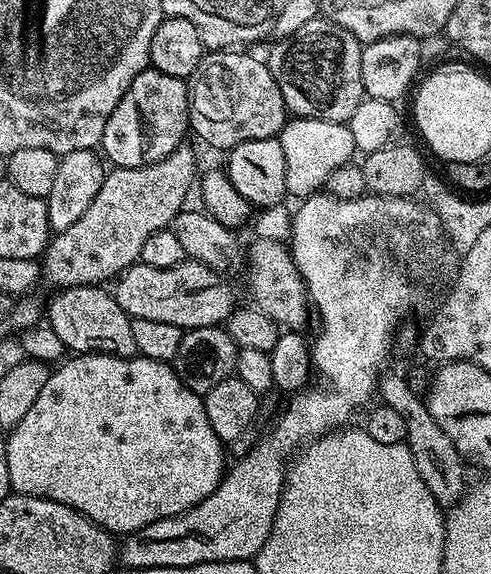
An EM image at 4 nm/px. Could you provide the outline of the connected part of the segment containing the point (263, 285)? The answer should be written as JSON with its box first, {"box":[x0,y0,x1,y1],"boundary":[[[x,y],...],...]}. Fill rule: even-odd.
{"box":[249,238,311,332],"boundary":[[[254,238],[249,247],[249,291],[253,294],[252,302],[258,311],[271,317],[282,328],[300,332],[301,326],[311,319],[311,304],[309,293],[305,290],[305,282],[293,260],[292,250],[279,239]]]}

